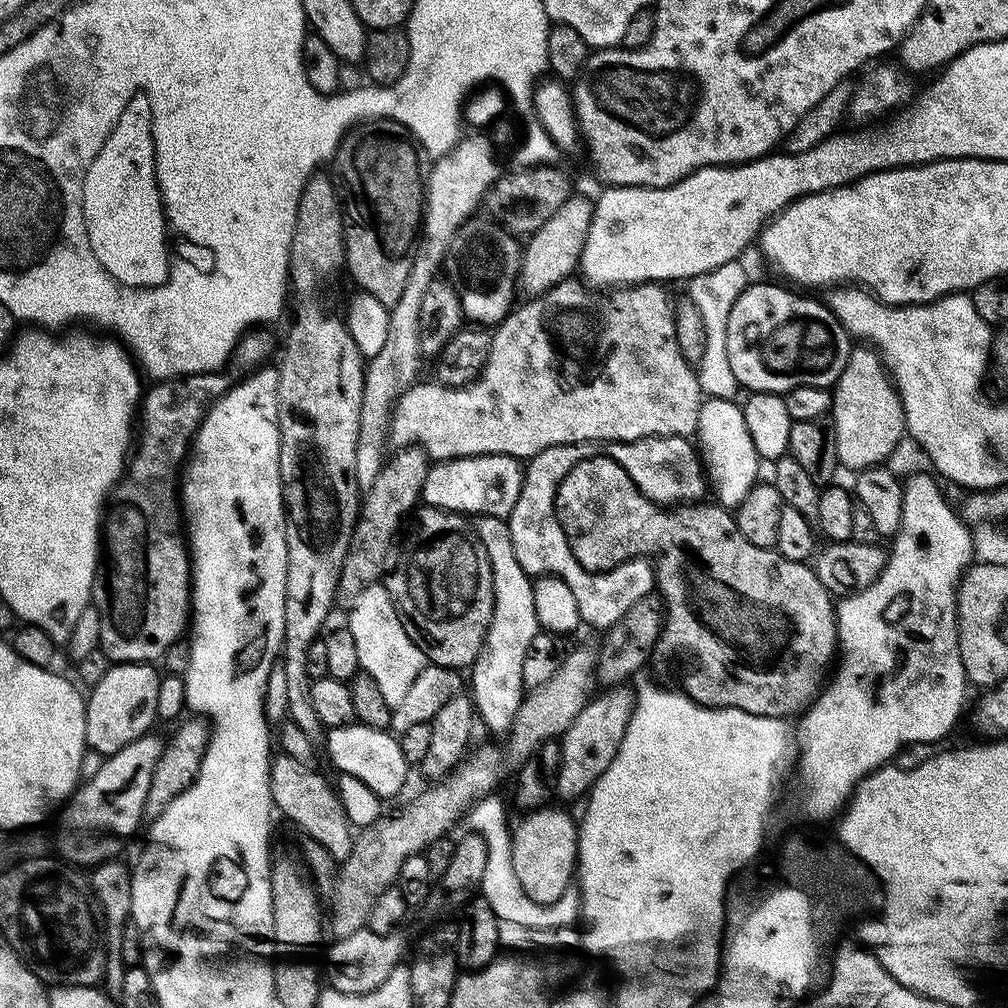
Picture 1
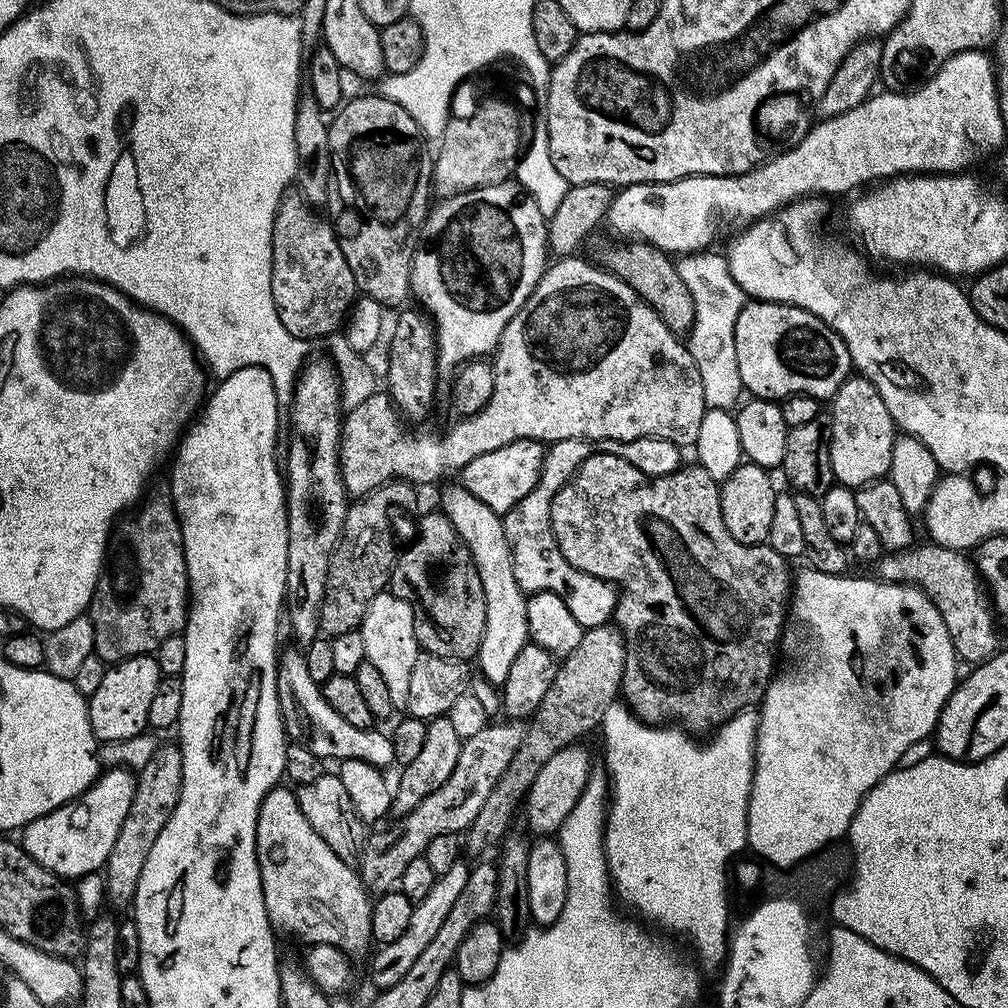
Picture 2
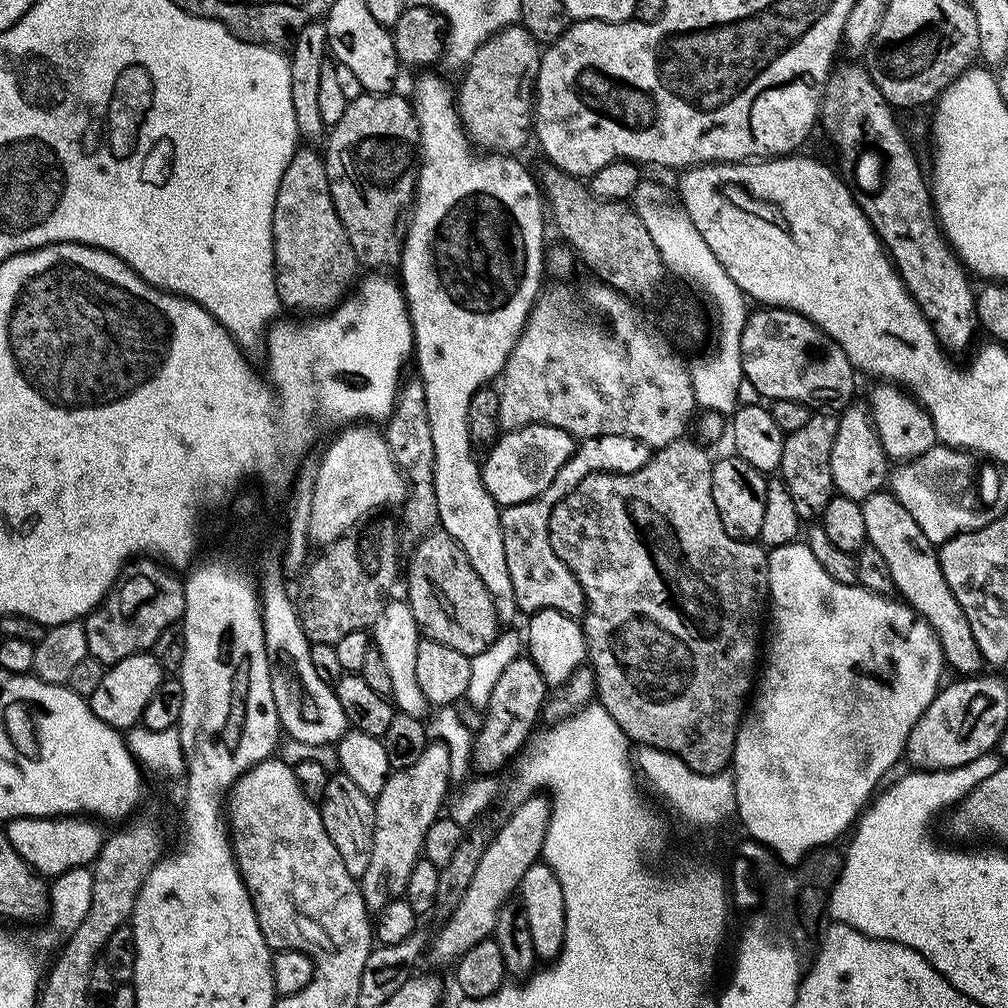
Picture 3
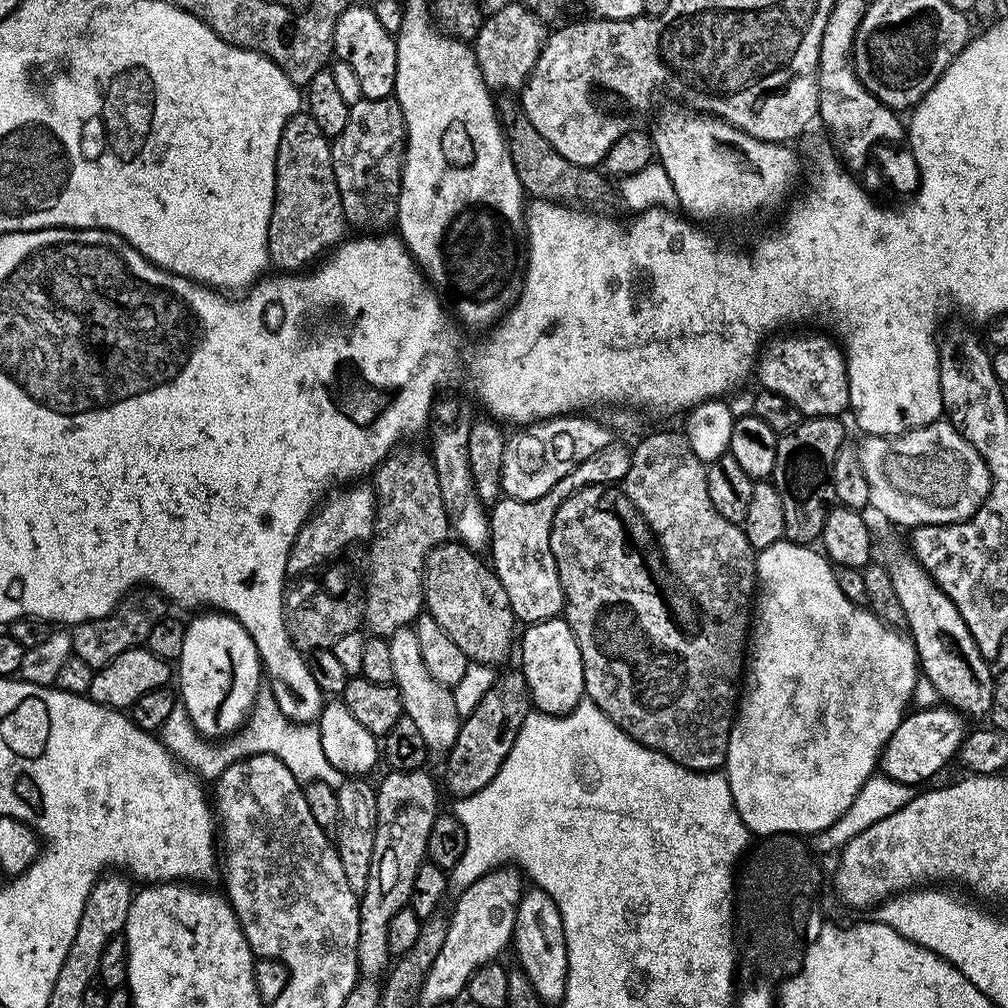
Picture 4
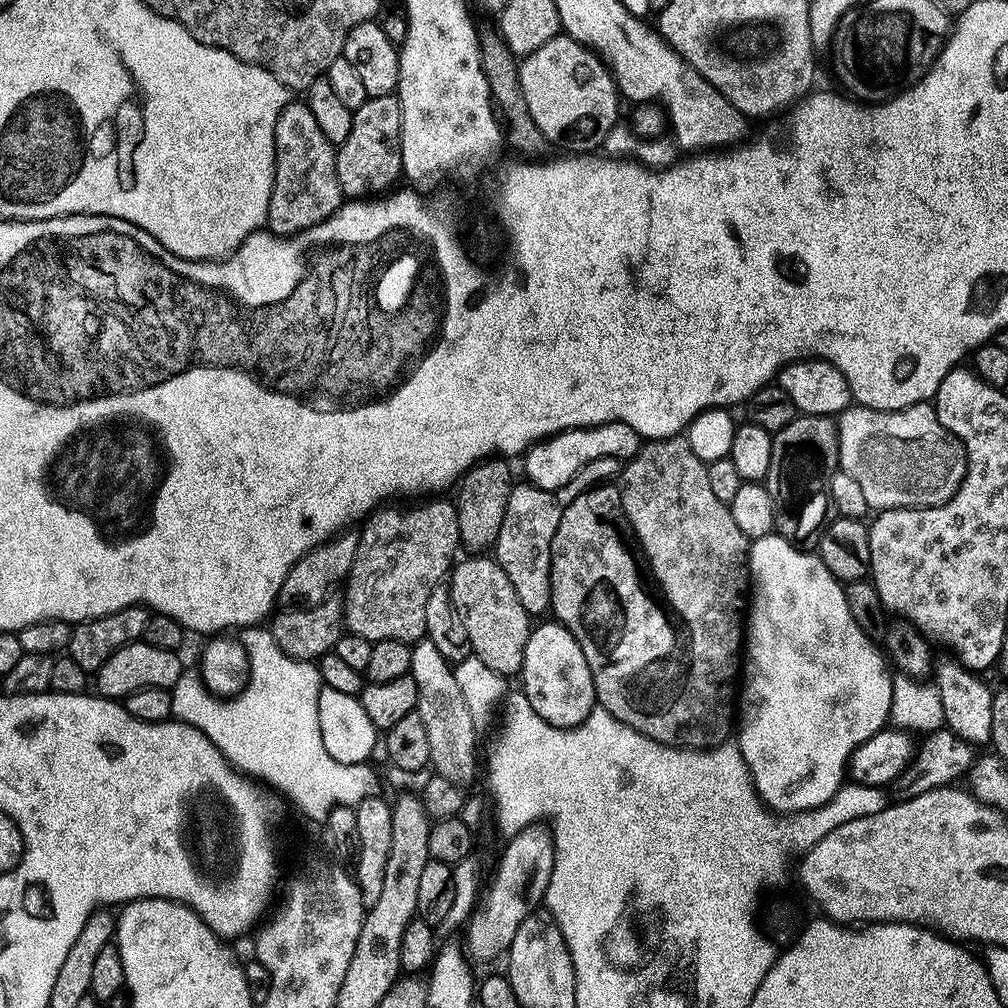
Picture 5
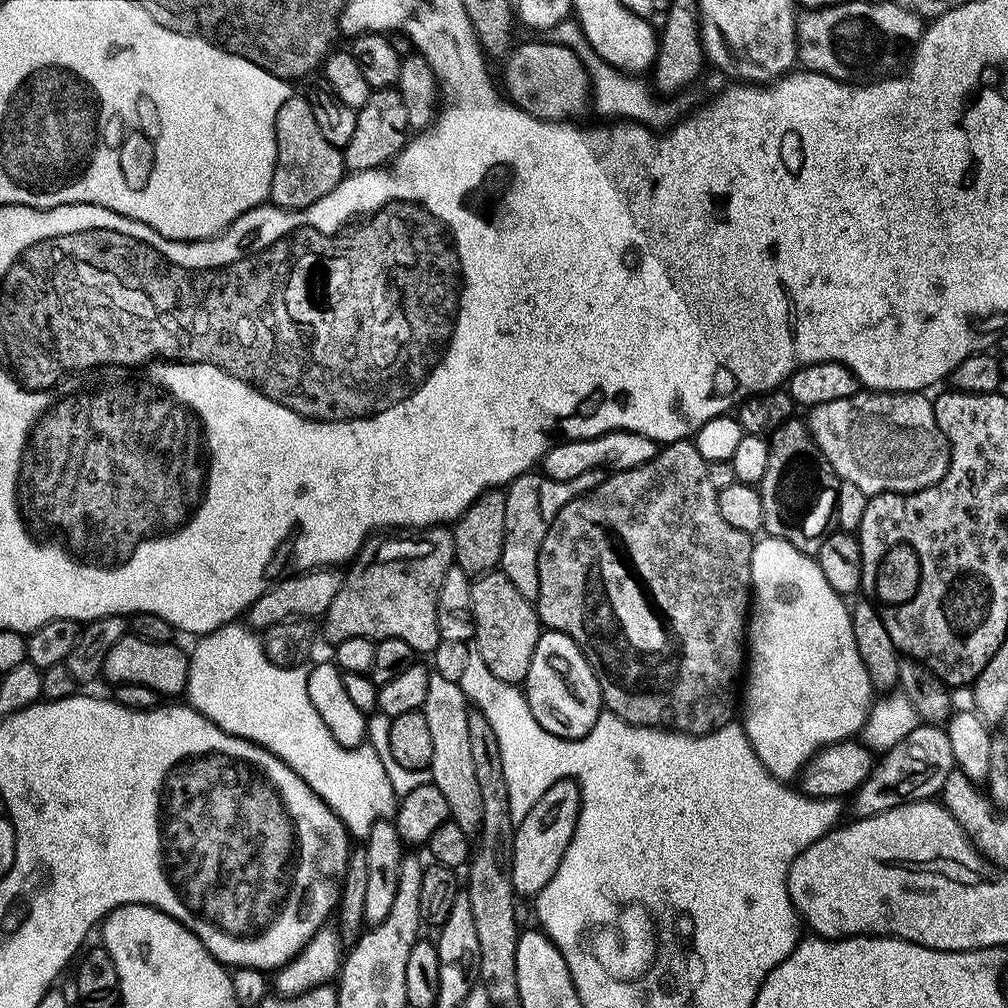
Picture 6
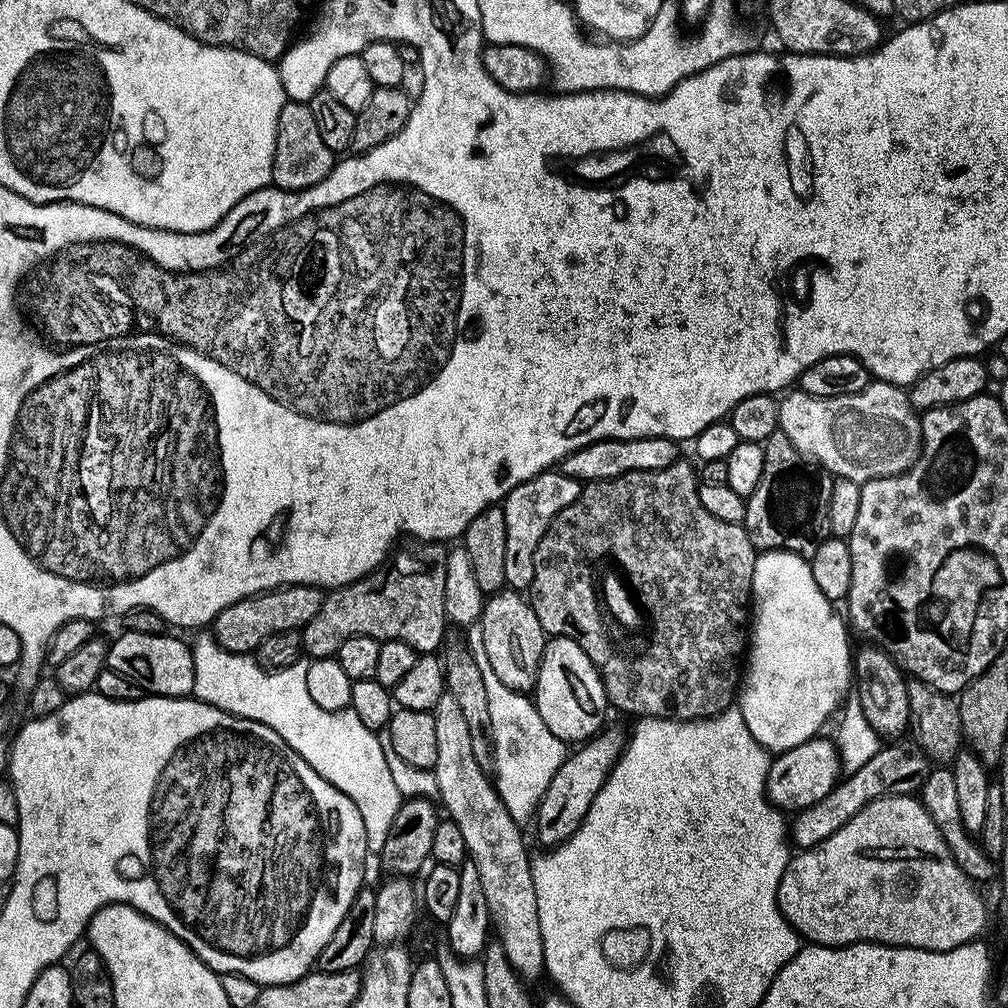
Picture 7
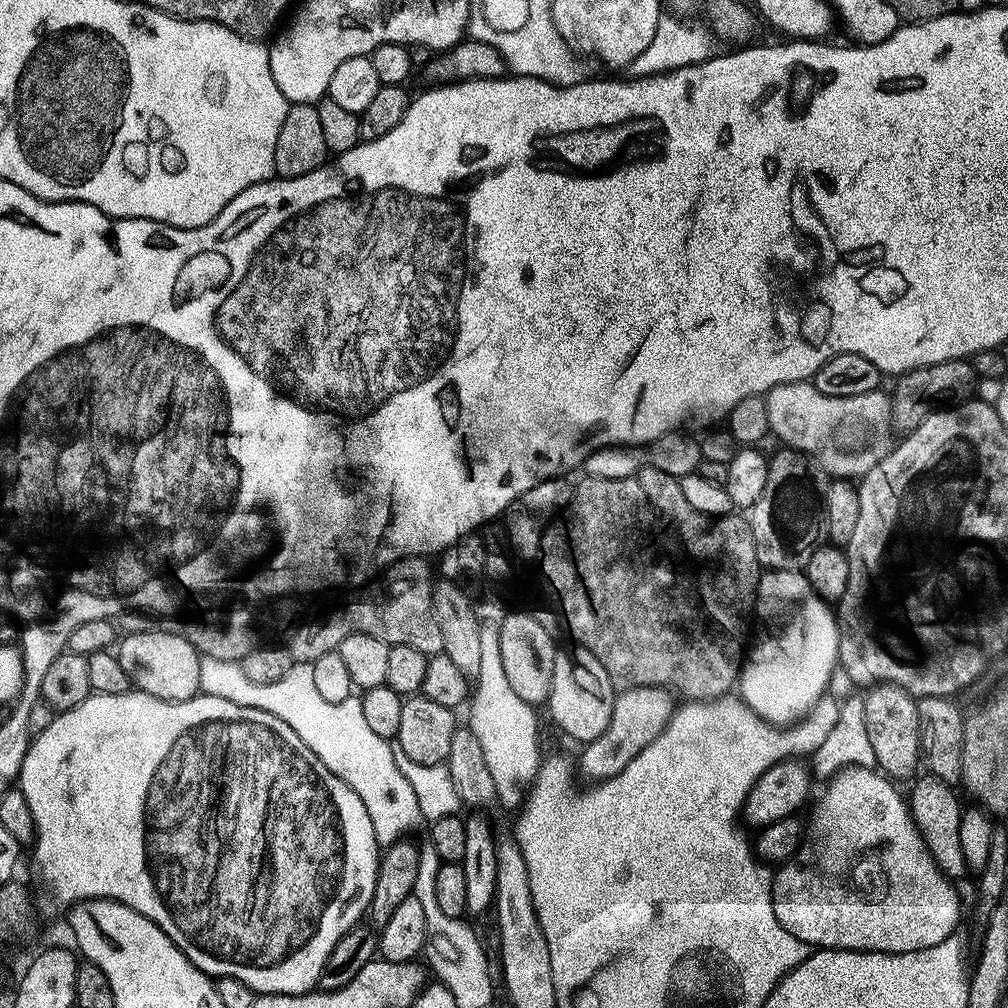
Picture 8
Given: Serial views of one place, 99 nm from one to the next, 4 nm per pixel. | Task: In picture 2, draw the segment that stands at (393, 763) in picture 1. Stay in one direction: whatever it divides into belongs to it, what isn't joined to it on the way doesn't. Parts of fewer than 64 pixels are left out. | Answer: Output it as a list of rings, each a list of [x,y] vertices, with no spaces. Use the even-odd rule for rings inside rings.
[[[281,651],[278,656],[279,668],[276,673],[276,693],[280,696],[280,714],[284,718],[284,731],[295,743],[305,744],[314,754],[318,754],[325,761],[341,762],[346,759],[360,759],[362,762],[372,764],[376,769],[387,769],[387,764],[391,765],[394,761],[394,746],[391,739],[387,735],[384,736],[377,730],[369,730],[367,728],[355,728],[350,726],[350,722],[346,722],[346,718],[342,718],[342,714],[338,714],[338,710],[334,710],[334,706],[330,706],[330,702],[326,702],[321,685],[314,682],[314,678],[310,678],[310,670],[306,670],[306,662],[304,661],[303,651],[284,652]]]

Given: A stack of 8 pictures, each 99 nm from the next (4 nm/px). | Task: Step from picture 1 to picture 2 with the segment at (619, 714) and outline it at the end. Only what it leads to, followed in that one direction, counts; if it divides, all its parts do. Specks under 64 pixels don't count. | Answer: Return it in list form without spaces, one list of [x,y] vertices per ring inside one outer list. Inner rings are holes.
[[[580,742],[570,743],[547,759],[522,802],[524,820],[530,831],[537,832],[537,837],[548,838],[559,833],[566,818],[570,818],[570,810],[574,810],[578,798],[582,798],[588,779],[594,775],[592,756],[582,745]]]

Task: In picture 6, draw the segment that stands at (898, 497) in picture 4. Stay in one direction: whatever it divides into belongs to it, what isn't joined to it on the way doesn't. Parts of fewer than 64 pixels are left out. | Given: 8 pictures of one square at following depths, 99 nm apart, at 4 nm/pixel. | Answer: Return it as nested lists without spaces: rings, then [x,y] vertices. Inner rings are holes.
[[[860,390],[850,398],[838,398],[838,402],[824,402],[810,409],[806,416],[808,433],[822,450],[827,467],[832,467],[843,483],[858,486],[868,496],[907,489],[908,479],[919,468],[924,468],[925,485],[936,484],[946,474],[952,449],[938,426],[932,400],[926,397],[924,392]]]

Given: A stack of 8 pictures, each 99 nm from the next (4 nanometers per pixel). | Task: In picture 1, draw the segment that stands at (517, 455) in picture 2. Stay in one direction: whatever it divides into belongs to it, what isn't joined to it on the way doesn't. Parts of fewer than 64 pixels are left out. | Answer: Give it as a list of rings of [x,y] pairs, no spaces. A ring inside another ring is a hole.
[[[467,456],[433,463],[426,474],[423,503],[430,508],[445,508],[472,518],[498,516],[506,518],[518,502],[524,468],[515,456]]]

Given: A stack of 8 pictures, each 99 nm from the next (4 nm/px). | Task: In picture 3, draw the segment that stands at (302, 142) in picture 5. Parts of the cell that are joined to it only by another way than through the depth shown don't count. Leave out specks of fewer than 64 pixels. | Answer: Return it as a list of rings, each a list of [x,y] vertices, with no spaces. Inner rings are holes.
[[[297,147],[290,158],[274,198],[272,215],[276,293],[285,309],[304,312],[296,314],[331,312],[349,295],[358,269],[354,246],[350,246],[338,210],[334,210],[324,157],[312,148]]]

